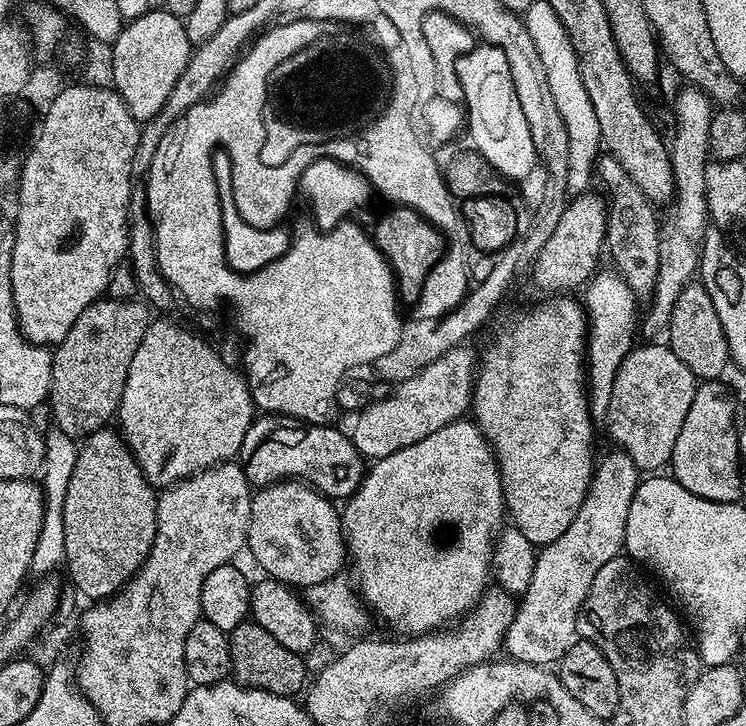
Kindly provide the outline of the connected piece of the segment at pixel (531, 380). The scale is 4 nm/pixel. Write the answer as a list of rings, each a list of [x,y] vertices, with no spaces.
[[[568,294],[551,298],[518,313],[516,320],[504,320],[497,326],[492,345],[485,350],[484,358],[482,354],[482,367],[474,376],[470,409],[496,458],[507,515],[534,546],[554,542],[574,522],[574,514],[578,514],[586,498],[594,471],[594,421],[586,387],[586,309],[579,299],[571,300],[573,297]]]

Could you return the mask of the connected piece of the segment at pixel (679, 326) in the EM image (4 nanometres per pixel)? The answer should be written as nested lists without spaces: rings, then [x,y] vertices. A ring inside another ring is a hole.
[[[689,282],[678,294],[666,329],[667,336],[667,347],[678,354],[680,361],[701,381],[715,381],[724,376],[724,367],[729,367],[730,364],[726,334],[714,310],[714,302],[710,302],[710,294],[706,294],[703,284]]]

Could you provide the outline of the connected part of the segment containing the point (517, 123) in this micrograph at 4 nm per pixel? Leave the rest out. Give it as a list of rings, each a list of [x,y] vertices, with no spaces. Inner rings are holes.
[[[475,45],[472,49],[459,55],[456,64],[456,72],[462,86],[466,130],[468,128],[471,140],[469,143],[504,178],[508,180],[524,178],[530,175],[535,164],[538,164],[538,157],[528,122],[522,112],[517,90],[515,90],[513,76],[510,74],[509,63],[506,62],[505,52],[501,48],[496,45],[481,45]]]

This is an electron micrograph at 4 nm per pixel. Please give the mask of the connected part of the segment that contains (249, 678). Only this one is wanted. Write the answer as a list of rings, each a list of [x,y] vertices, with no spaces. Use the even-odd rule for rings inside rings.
[[[251,622],[238,625],[235,630],[228,633],[228,645],[232,663],[230,676],[240,687],[289,698],[295,697],[297,695],[295,692],[305,691],[306,681],[309,679],[308,672],[304,669],[305,657],[286,650],[286,646],[282,646],[282,642],[274,638],[274,634],[262,630],[262,626]]]

